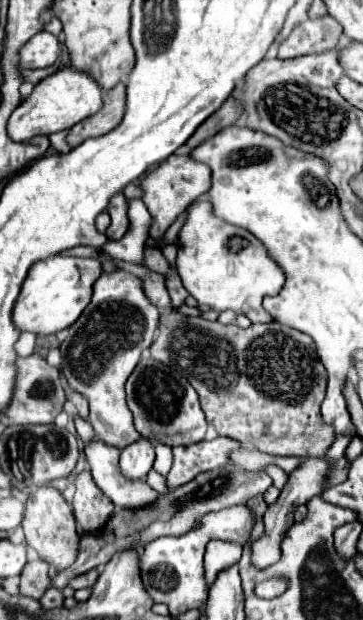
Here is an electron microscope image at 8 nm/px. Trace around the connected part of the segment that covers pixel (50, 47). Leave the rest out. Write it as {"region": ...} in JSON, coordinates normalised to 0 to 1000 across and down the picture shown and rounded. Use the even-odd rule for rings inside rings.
{"region":[[[107,50],[58,79],[52,105],[63,111],[118,111],[118,108],[140,108],[163,95],[163,89],[168,89],[163,60],[152,60],[129,50]]]}

